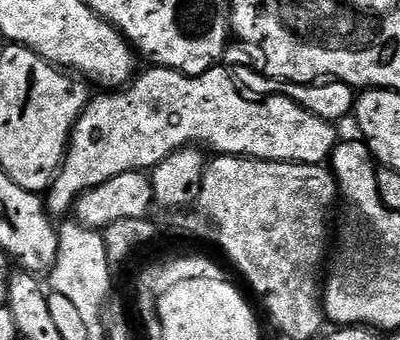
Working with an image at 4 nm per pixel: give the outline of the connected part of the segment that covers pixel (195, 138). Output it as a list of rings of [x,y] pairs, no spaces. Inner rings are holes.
[[[148,68],[143,72],[137,73],[133,77],[131,83],[123,88],[117,89],[115,92],[100,92],[100,95],[89,97],[88,105],[80,114],[79,120],[74,124],[72,136],[68,140],[68,150],[64,154],[64,163],[61,164],[56,178],[52,181],[51,186],[46,191],[46,209],[49,215],[64,214],[73,209],[76,199],[81,194],[85,194],[88,190],[98,188],[102,184],[106,184],[106,180],[114,180],[114,176],[122,176],[131,170],[139,170],[141,172],[151,171],[153,166],[157,166],[162,160],[166,160],[166,156],[170,156],[176,150],[181,150],[183,146],[195,144],[200,148],[207,148],[209,151],[215,152],[217,155],[234,154],[245,158],[261,158],[267,162],[297,162],[298,164],[314,164],[315,166],[327,163],[331,159],[332,153],[336,150],[338,135],[336,135],[337,127],[331,122],[322,120],[318,116],[314,116],[306,108],[302,108],[294,100],[290,100],[281,94],[262,95],[258,92],[250,92],[245,86],[240,85],[236,81],[236,77],[232,75],[231,69],[213,68],[202,72],[201,74],[182,74],[178,70],[165,70],[163,68]]]

